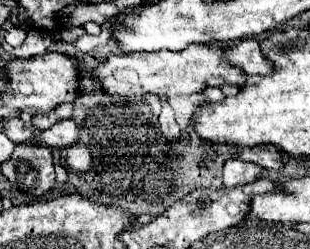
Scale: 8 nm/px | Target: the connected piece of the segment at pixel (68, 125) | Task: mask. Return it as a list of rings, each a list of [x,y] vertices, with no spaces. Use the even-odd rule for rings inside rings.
[[[69,118],[69,120],[61,120],[55,126],[51,126],[49,130],[45,130],[39,138],[35,138],[33,142],[39,146],[47,146],[47,148],[69,148],[73,144],[77,144],[79,140],[79,132],[81,128]]]

